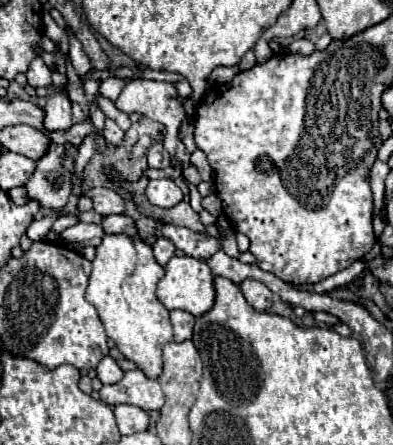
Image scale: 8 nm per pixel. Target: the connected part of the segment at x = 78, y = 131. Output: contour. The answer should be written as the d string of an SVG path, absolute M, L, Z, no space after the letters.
M87 121L87 123L73 125L69 131L63 131L63 133L51 133L51 139L57 141L57 143L69 141L69 143L73 143L73 145L79 145L79 143L83 141L83 137L85 137L87 133L91 133L91 131L95 131L95 127L93 127L91 121Z

